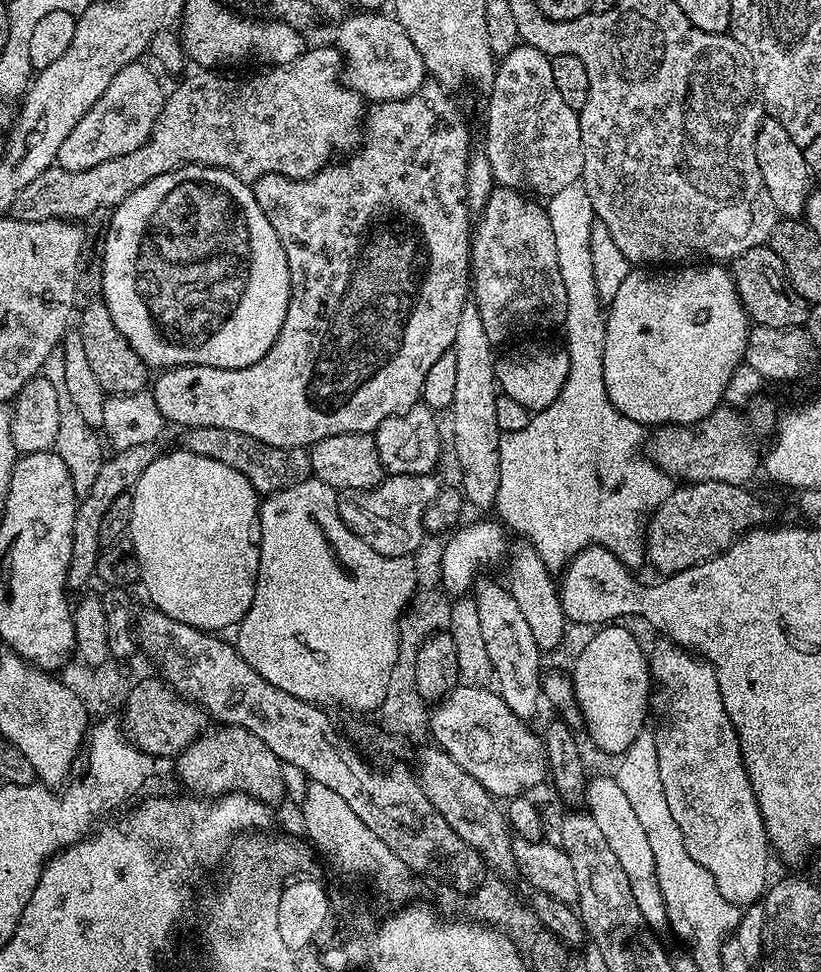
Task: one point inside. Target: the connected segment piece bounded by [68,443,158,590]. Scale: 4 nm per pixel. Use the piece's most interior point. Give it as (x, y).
(118, 474)

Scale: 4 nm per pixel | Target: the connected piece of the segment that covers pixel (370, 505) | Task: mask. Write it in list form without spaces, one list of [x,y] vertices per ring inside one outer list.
[[[389,475],[378,488],[344,490],[338,496],[338,510],[342,522],[366,546],[383,556],[412,556],[426,539],[424,515],[442,491],[435,475]]]

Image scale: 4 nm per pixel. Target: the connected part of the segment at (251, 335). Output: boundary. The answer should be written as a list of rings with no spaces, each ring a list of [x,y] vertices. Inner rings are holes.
[[[187,164],[184,168],[167,172],[150,182],[146,182],[146,186],[134,190],[134,194],[127,196],[117,208],[111,209],[111,213],[112,221],[109,222],[107,233],[102,240],[102,243],[104,243],[104,248],[102,247],[102,255],[104,257],[104,294],[102,302],[110,310],[110,318],[114,318],[114,326],[118,326],[118,330],[122,332],[126,342],[130,342],[130,346],[134,346],[134,350],[147,362],[149,369],[167,370],[170,368],[181,368],[187,364],[208,364],[211,368],[245,368],[254,362],[258,362],[265,356],[282,330],[282,322],[286,318],[288,299],[292,291],[290,290],[290,270],[286,266],[286,254],[282,250],[282,242],[278,238],[274,226],[270,226],[266,214],[262,214],[262,206],[258,206],[256,195],[252,193],[249,185],[245,184],[244,181],[237,178],[234,174],[230,174],[221,168],[204,168],[201,164]]]

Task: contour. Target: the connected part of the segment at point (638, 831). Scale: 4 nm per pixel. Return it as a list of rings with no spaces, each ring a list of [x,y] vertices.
[[[613,775],[592,777],[585,785],[584,804],[590,816],[594,818],[601,829],[601,833],[609,843],[610,849],[617,855],[622,870],[629,879],[630,890],[633,891],[635,905],[642,913],[642,918],[649,928],[657,934],[669,929],[668,915],[666,914],[665,899],[662,898],[661,887],[658,886],[657,864],[654,854],[651,853],[650,842],[647,841],[646,832],[642,822],[635,817],[626,794],[618,786]]]

